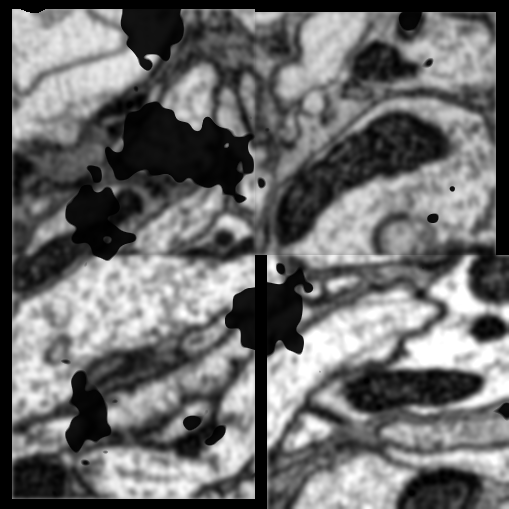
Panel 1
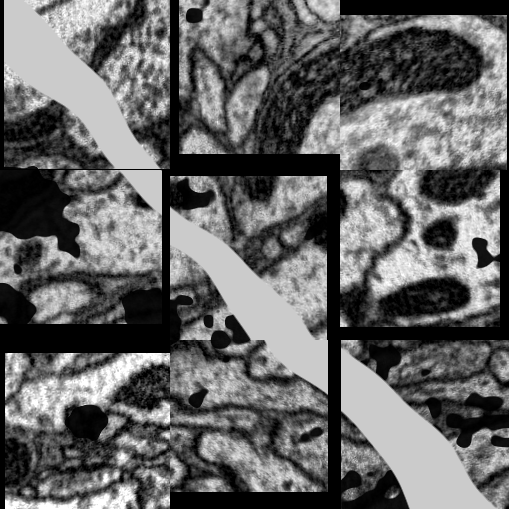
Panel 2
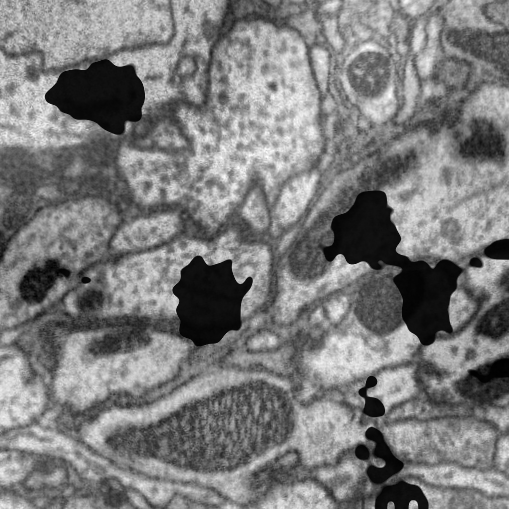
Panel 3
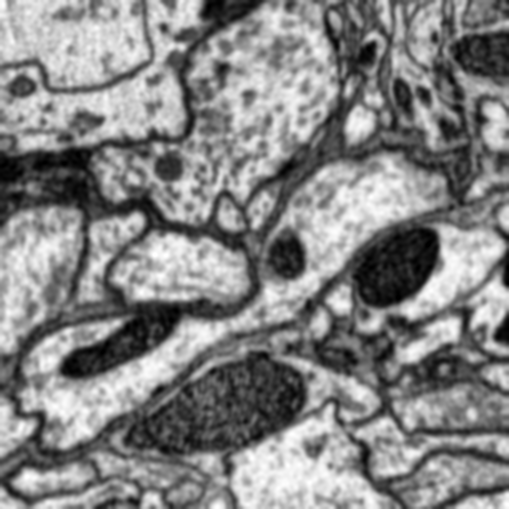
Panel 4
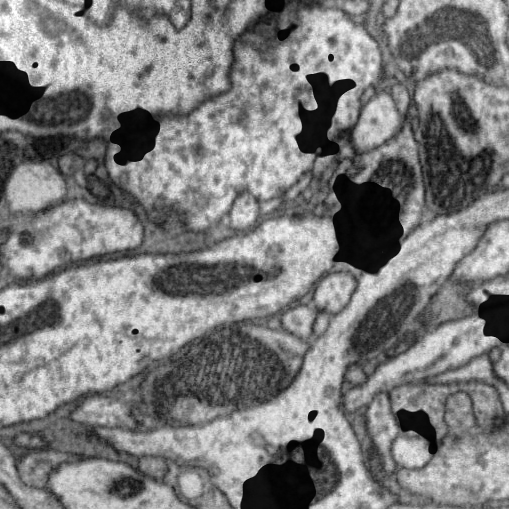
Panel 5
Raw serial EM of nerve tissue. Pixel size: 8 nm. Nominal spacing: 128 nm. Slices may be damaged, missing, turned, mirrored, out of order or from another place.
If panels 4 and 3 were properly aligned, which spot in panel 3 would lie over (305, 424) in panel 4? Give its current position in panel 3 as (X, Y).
(306, 445)

